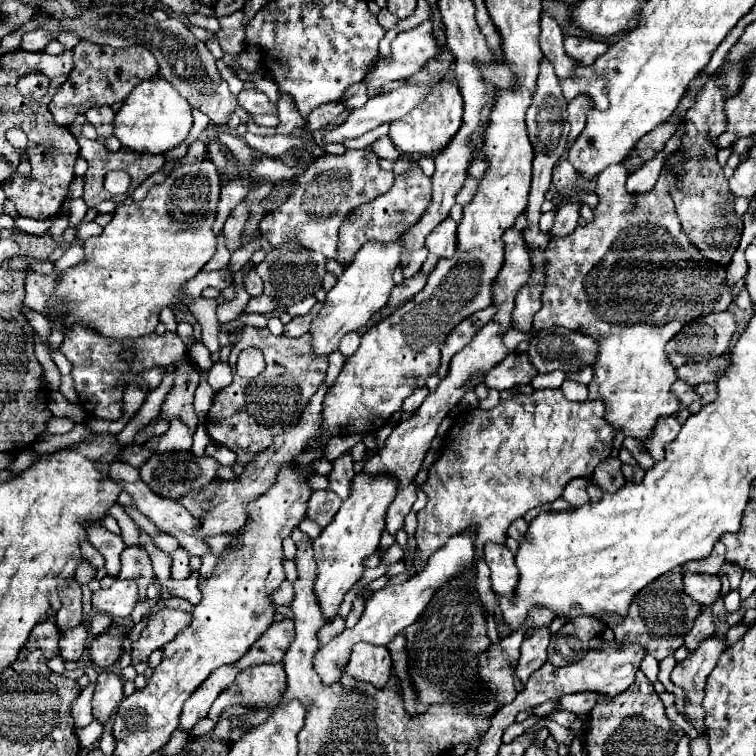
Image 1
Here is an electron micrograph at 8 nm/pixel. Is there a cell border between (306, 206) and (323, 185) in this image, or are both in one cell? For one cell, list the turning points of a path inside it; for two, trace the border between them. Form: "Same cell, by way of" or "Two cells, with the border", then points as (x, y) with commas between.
Same cell, by way of (320, 201)

